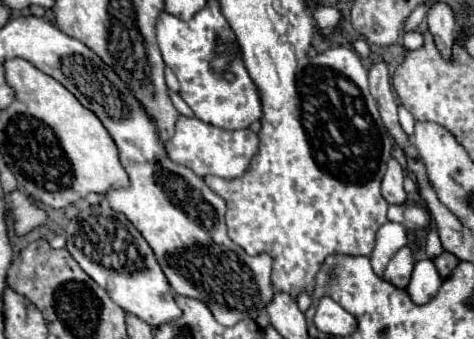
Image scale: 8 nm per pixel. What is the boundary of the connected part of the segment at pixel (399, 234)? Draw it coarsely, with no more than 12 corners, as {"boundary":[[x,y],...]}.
{"boundary":[[385,222],[377,230],[371,266],[383,276],[393,254],[407,246],[403,224]]}

